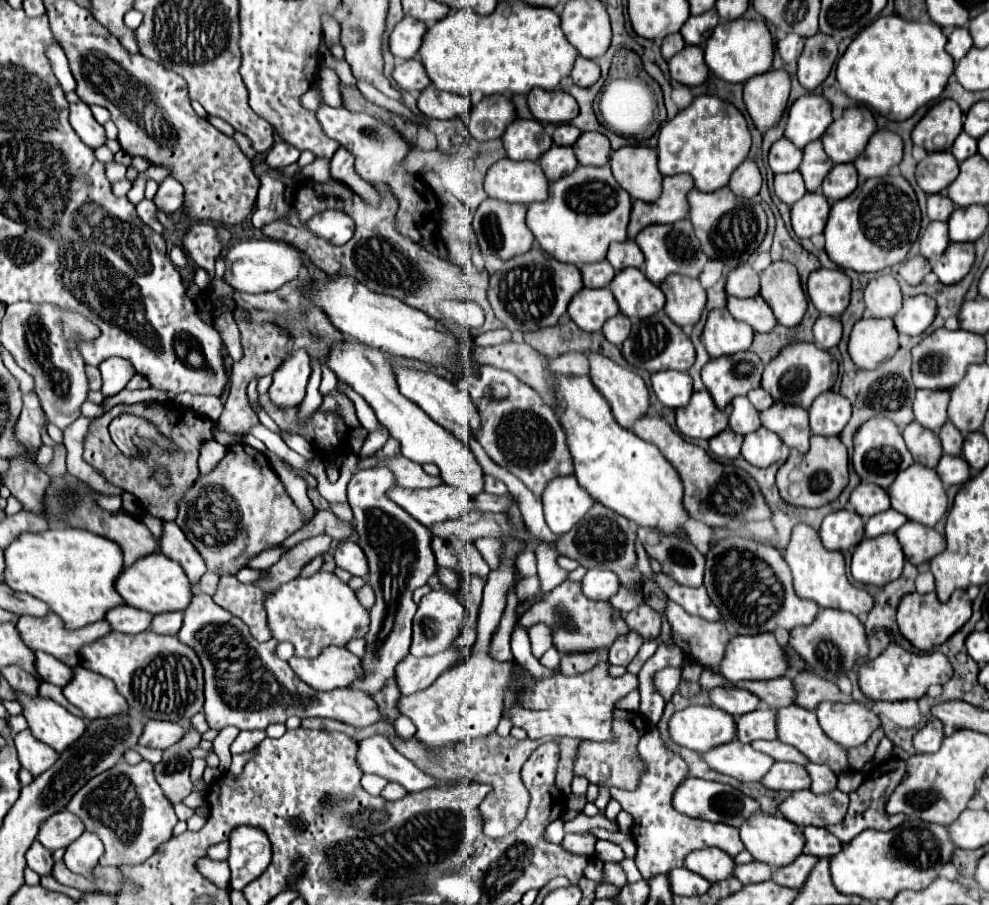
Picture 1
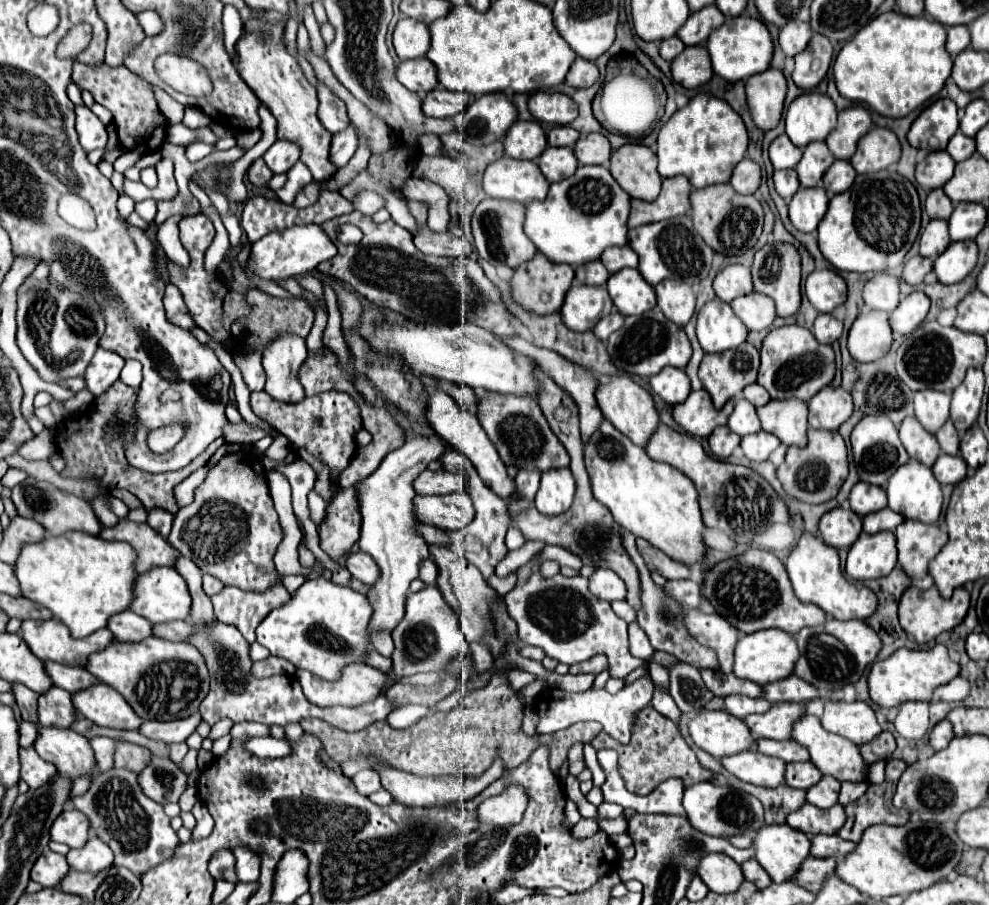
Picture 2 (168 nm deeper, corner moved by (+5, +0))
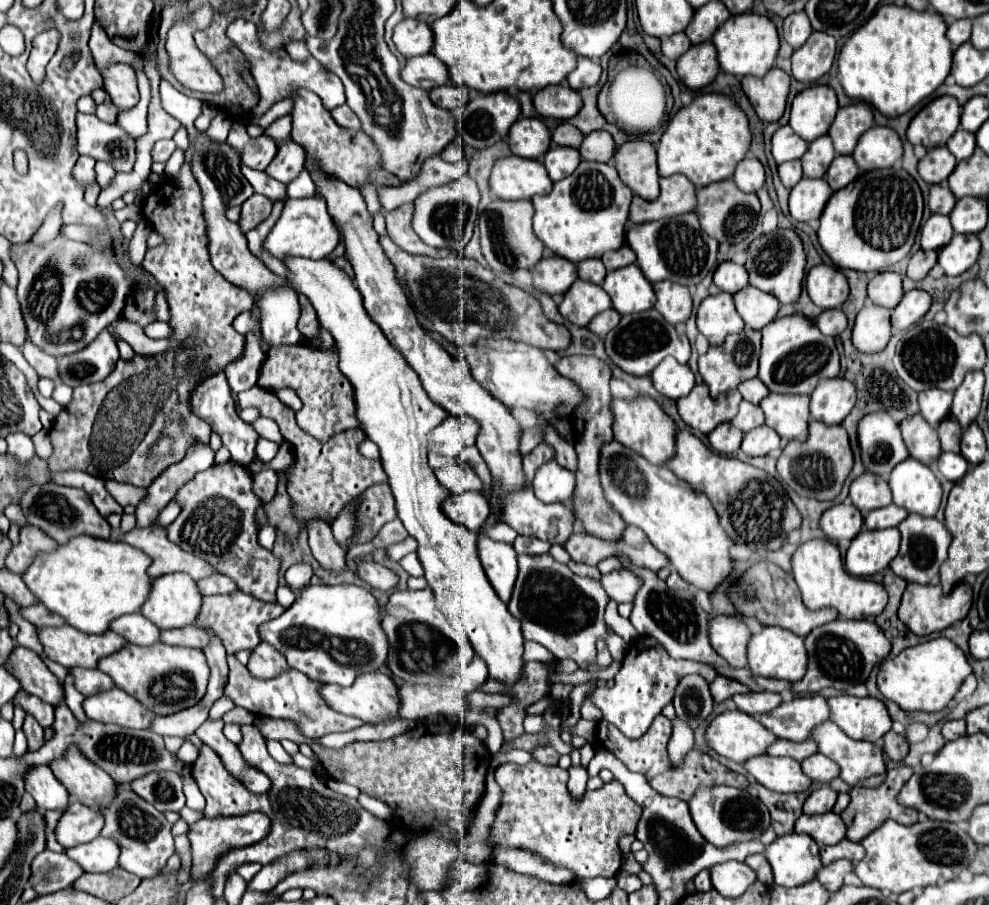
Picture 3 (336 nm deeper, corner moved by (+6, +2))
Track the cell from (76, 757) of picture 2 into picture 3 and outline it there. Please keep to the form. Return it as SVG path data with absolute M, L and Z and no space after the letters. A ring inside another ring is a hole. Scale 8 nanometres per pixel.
M76 744L66 754L50 762L54 776L68 788L70 796L86 806L108 804L116 794L116 782L92 760L88 760Z

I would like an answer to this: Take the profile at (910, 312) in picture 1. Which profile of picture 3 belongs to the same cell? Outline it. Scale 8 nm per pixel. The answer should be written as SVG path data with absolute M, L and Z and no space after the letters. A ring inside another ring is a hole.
M910 290L902 296L900 304L892 310L892 328L906 330L916 324L930 308L930 294L924 290Z

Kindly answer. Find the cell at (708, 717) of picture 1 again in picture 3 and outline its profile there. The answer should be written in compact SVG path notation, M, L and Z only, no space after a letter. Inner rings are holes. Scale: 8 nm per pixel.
M734 710L716 716L706 728L704 740L706 746L716 754L742 764L752 756L764 754L764 748L768 748L776 736L758 724L756 718Z

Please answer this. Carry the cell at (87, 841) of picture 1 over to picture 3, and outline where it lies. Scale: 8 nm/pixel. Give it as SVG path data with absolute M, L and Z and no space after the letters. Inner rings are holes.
M98 836L92 842L66 850L66 854L74 862L78 862L84 872L110 872L112 868L118 866L120 848L116 846L114 840Z

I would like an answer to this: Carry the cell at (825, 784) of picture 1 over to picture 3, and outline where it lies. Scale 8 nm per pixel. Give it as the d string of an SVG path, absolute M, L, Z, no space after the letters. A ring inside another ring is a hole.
M828 786L814 790L804 802L804 814L822 814L832 810L836 804L836 796L838 794Z

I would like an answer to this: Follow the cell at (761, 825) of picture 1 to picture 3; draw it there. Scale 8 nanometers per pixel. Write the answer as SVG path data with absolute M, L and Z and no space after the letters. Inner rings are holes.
M796 832L778 836L772 844L766 846L764 856L772 866L774 884L784 888L810 882L822 866L818 844L806 834Z

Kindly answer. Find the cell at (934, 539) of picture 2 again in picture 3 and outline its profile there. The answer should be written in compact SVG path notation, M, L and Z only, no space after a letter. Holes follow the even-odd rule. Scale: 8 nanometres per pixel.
M908 514L908 518L900 522L898 530L902 534L902 544L900 544L898 556L892 560L890 568L894 570L896 576L904 578L906 582L928 584L938 574L940 564L946 560L946 552L948 552L948 546L952 540L948 530L936 518L924 518L918 514Z

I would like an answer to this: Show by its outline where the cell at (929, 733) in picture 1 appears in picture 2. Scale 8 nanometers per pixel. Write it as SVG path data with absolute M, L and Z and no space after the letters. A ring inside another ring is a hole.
M941 720L939 724L935 724L935 728L931 730L929 742L935 750L943 750L951 740L953 740L953 726L949 726L949 720Z

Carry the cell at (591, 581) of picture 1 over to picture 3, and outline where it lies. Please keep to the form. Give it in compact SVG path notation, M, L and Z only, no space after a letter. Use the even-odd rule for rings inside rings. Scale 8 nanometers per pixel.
M614 570L610 574L602 574L600 584L606 594L616 602L632 602L640 588L640 580L628 570Z

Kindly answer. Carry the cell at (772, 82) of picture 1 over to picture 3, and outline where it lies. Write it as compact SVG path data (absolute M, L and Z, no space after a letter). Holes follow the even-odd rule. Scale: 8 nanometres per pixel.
M772 68L762 78L744 76L742 88L762 124L778 122L782 118L790 92L790 76L786 72L782 72L780 68Z

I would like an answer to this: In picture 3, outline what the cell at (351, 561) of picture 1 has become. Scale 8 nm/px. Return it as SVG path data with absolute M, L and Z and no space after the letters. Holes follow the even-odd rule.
M362 560L362 562L358 564L356 574L358 574L364 582L368 582L372 588L378 588L378 590L390 590L390 588L394 588L396 582L398 582L398 576L396 576L392 570L384 568L384 566L378 564L378 562L372 562L372 560Z

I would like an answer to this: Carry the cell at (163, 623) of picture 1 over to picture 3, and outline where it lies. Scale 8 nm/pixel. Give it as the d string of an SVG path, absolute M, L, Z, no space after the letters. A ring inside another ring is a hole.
M186 626L186 628L172 628L172 630L162 630L160 640L164 644L172 646L188 646L188 648L204 648L208 644L208 634L196 626Z

